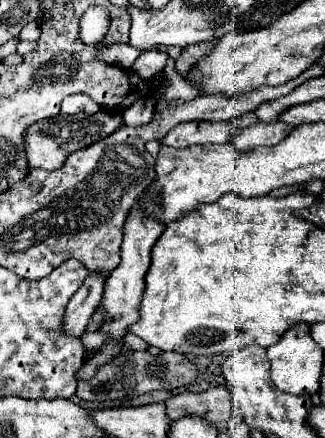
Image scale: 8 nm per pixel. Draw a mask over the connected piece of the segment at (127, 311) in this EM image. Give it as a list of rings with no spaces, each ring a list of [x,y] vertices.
[[[133,205],[133,209],[129,211],[129,217],[125,221],[125,237],[121,243],[121,263],[107,277],[105,293],[99,303],[99,309],[103,311],[103,321],[97,327],[97,331],[107,335],[109,339],[99,349],[91,351],[91,357],[75,373],[75,377],[79,381],[89,381],[91,377],[95,377],[99,367],[113,361],[123,351],[123,343],[125,343],[125,335],[129,333],[129,325],[133,325],[139,319],[139,305],[141,305],[141,297],[143,297],[143,289],[145,289],[145,275],[151,265],[151,249],[157,243],[157,239],[161,237],[163,229],[165,229],[165,225],[161,225],[159,221],[149,221],[149,217],[141,217],[141,213],[137,213],[137,205]]]

